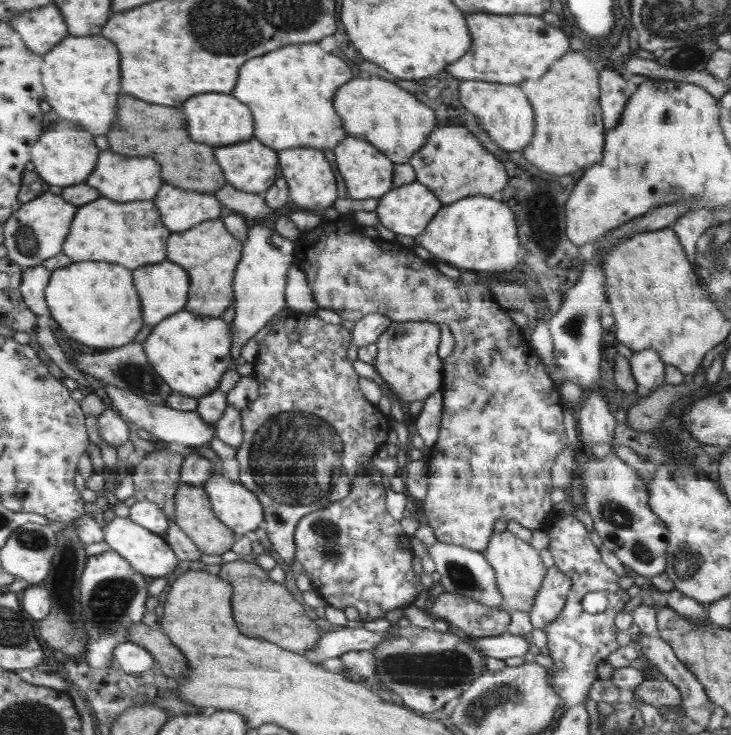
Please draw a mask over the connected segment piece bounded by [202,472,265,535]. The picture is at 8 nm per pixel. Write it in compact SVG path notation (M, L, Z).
M214 472L202 488L209 495L218 520L229 525L239 535L256 530L258 524L265 520L262 518L263 504L258 502L259 497L251 490L240 486L240 482L230 482Z

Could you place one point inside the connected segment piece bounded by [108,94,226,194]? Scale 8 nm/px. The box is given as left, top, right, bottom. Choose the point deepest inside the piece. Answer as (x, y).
(191, 165)

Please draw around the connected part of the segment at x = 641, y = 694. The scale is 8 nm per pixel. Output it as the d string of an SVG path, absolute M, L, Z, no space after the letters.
M664 678L660 680L644 680L640 686L633 691L633 702L641 700L646 704L651 704L656 708L659 706L673 706L680 705L682 695L676 686L666 681Z

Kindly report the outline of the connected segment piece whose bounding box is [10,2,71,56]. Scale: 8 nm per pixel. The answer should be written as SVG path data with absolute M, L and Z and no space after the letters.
M54 2L48 6L21 12L10 24L21 32L34 52L46 56L71 34L65 13Z

